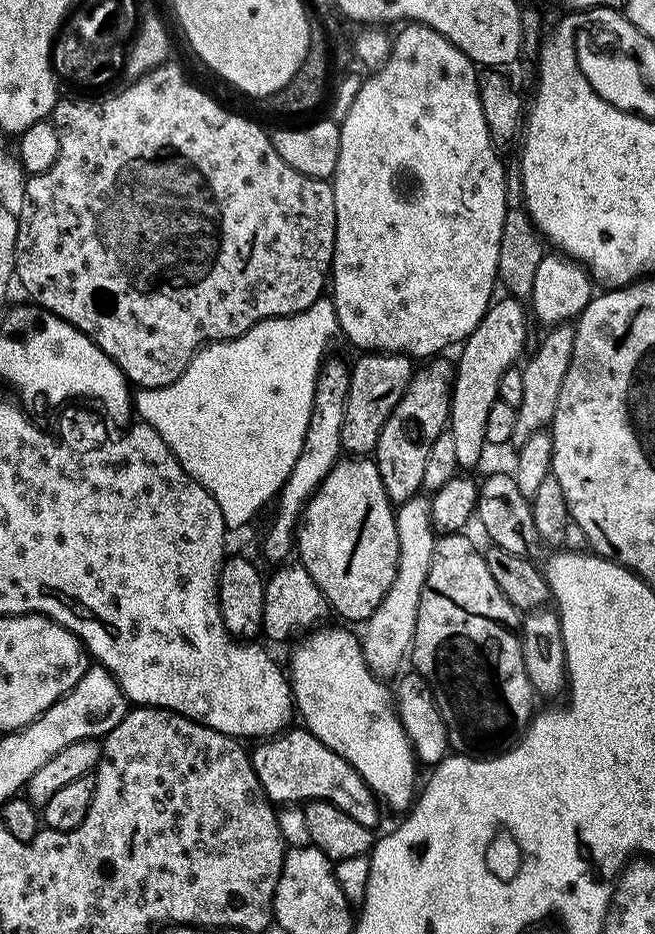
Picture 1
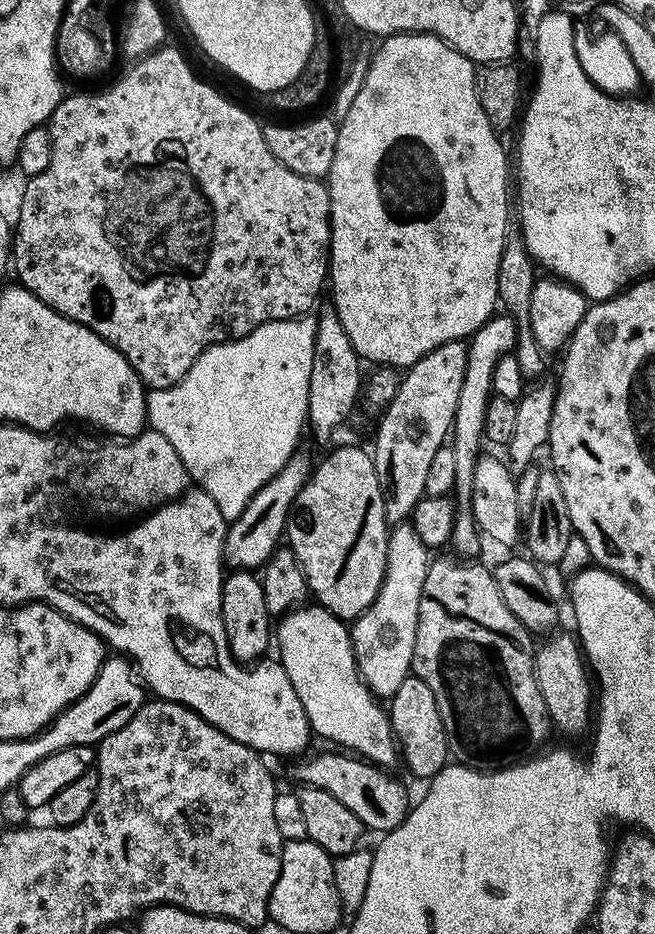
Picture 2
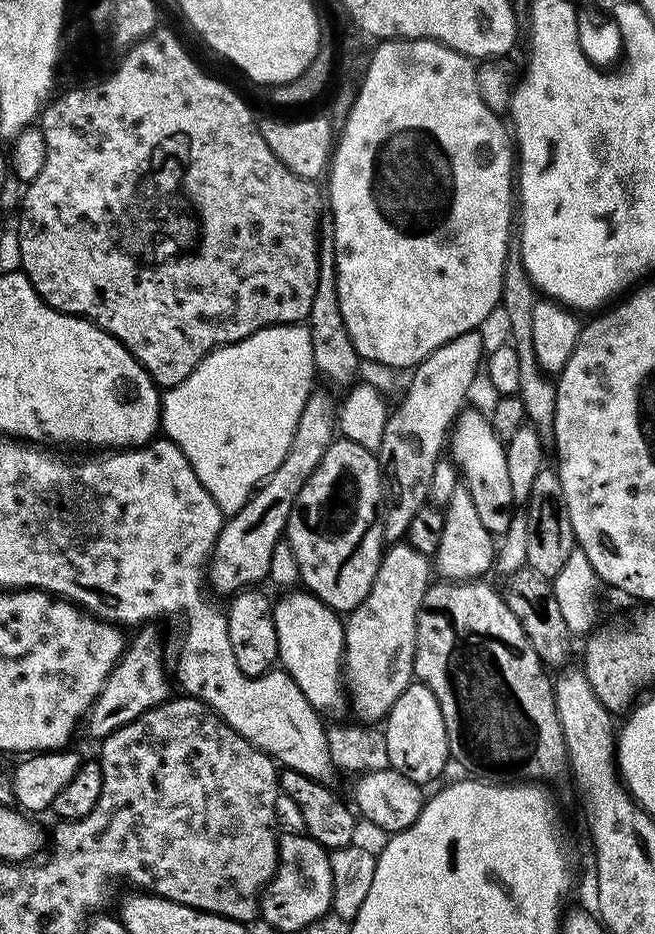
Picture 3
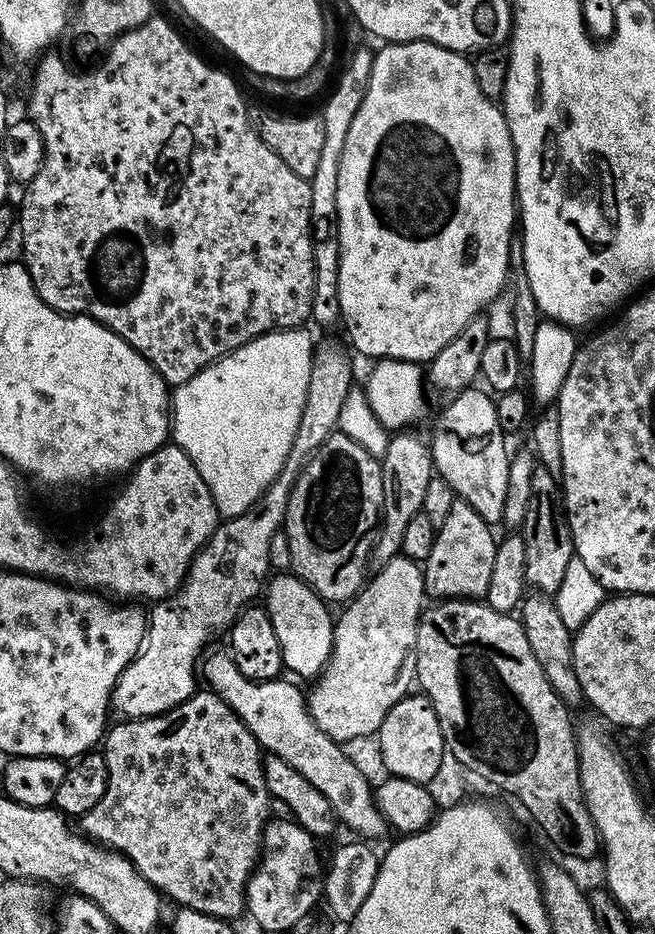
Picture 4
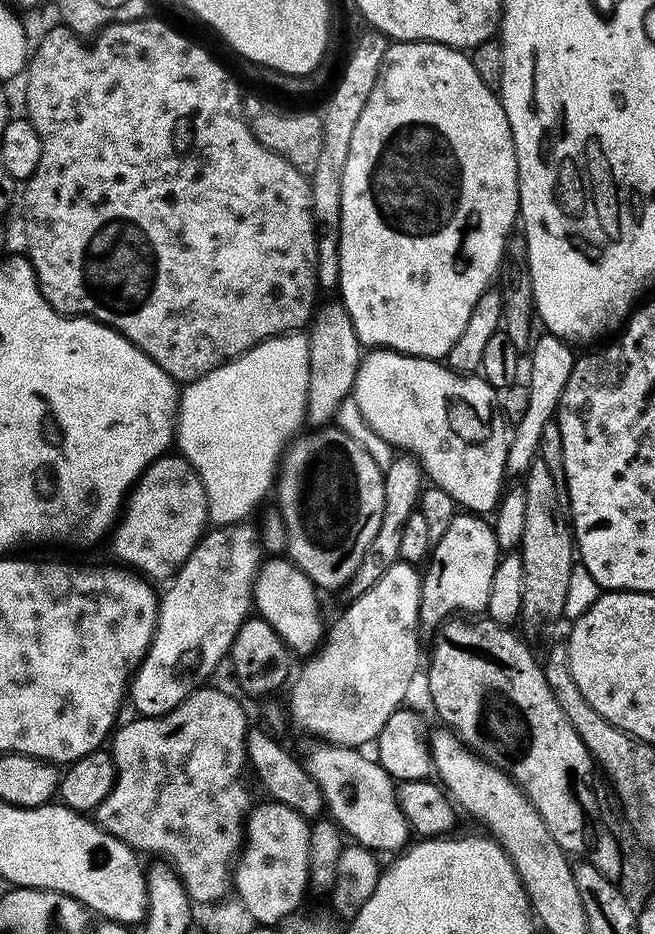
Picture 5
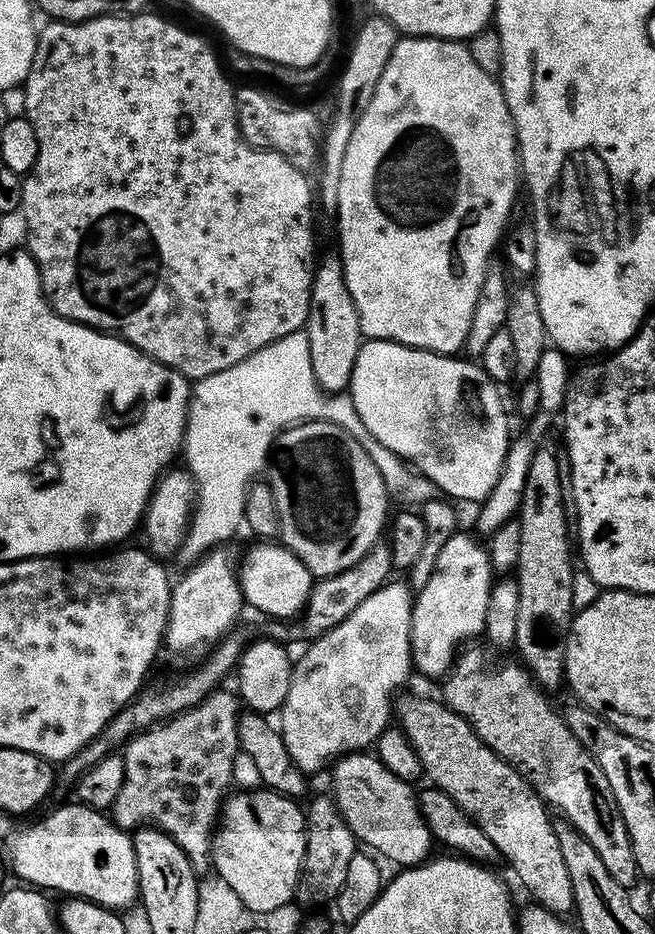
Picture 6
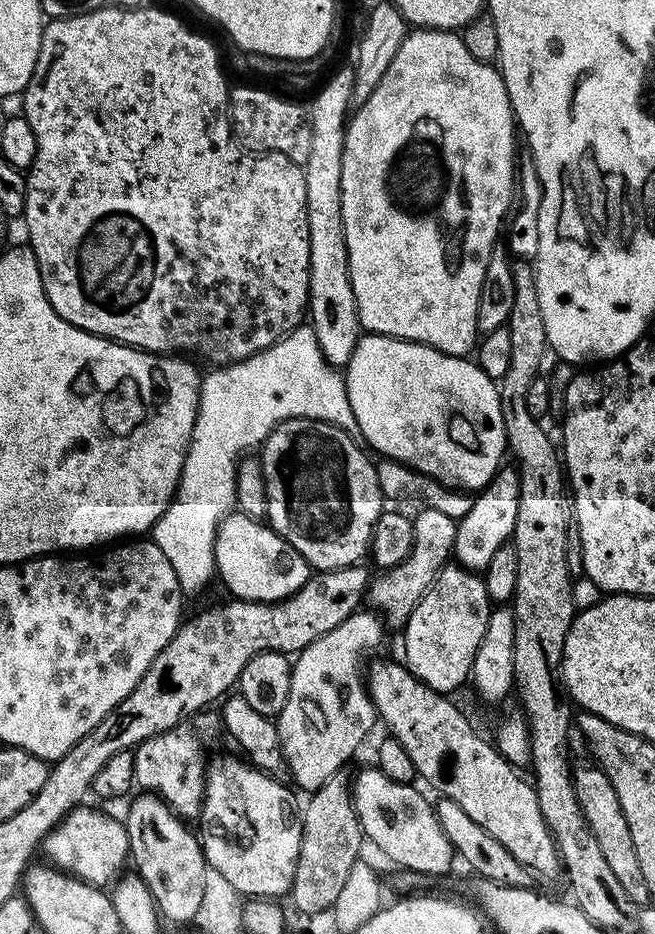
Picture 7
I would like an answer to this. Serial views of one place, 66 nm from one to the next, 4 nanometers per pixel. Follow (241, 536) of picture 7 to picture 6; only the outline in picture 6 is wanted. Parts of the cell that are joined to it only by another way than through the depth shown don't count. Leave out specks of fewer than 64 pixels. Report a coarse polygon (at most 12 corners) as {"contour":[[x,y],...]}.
{"contour":[[280,542],[238,564],[250,609],[284,622],[312,592],[311,570]]}

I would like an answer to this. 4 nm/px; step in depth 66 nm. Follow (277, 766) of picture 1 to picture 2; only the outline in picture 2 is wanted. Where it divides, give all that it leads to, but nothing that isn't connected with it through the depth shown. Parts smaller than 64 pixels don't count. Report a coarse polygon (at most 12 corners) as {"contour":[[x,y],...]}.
{"contour":[[355,755],[301,759],[299,783],[334,794],[365,829],[408,817],[391,771]]}

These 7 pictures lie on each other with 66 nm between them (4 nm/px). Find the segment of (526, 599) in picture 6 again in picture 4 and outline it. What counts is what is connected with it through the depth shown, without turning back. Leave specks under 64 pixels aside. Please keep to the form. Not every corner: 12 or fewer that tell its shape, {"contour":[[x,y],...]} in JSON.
{"contour":[[530,478],[526,578],[555,594],[574,555],[562,484]]}

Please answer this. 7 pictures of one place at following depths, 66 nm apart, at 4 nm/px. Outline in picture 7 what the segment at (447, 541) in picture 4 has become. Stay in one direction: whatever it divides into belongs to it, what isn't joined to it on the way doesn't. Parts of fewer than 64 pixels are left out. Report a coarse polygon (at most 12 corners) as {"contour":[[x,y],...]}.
{"contour":[[441,568],[404,623],[404,667],[467,685],[492,609],[483,579]]}

